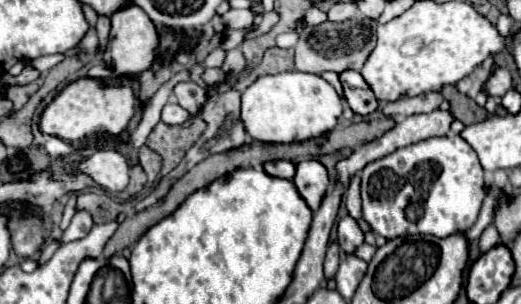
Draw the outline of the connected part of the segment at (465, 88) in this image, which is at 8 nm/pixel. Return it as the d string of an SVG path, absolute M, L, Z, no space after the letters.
M489 55L489 59L485 59L485 63L481 63L481 67L477 67L477 71L473 71L473 75L467 75L465 79L461 79L461 83L457 83L457 89L463 95L475 99L477 93L481 91L481 87L485 85L485 81L489 79L491 71L493 71L493 55Z

